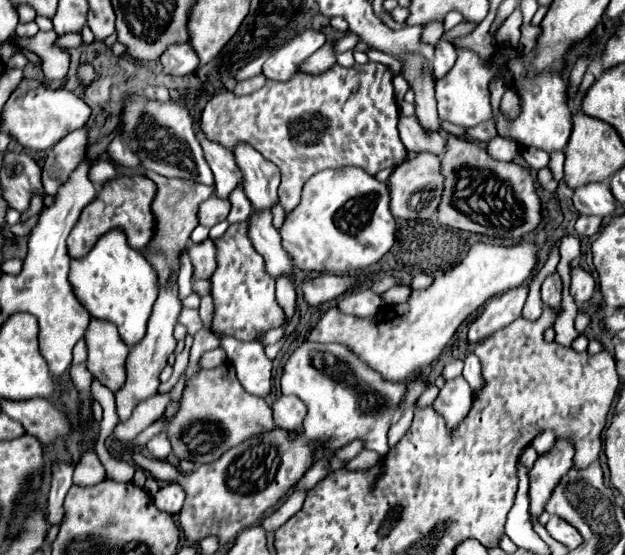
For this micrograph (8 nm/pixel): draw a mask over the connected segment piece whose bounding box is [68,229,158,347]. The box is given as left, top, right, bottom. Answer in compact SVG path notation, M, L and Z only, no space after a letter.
M112 229L104 233L88 251L88 255L80 259L70 259L68 281L76 299L84 303L88 313L92 317L112 321L128 347L144 337L146 321L158 295L156 273L140 251L128 247L122 229Z

